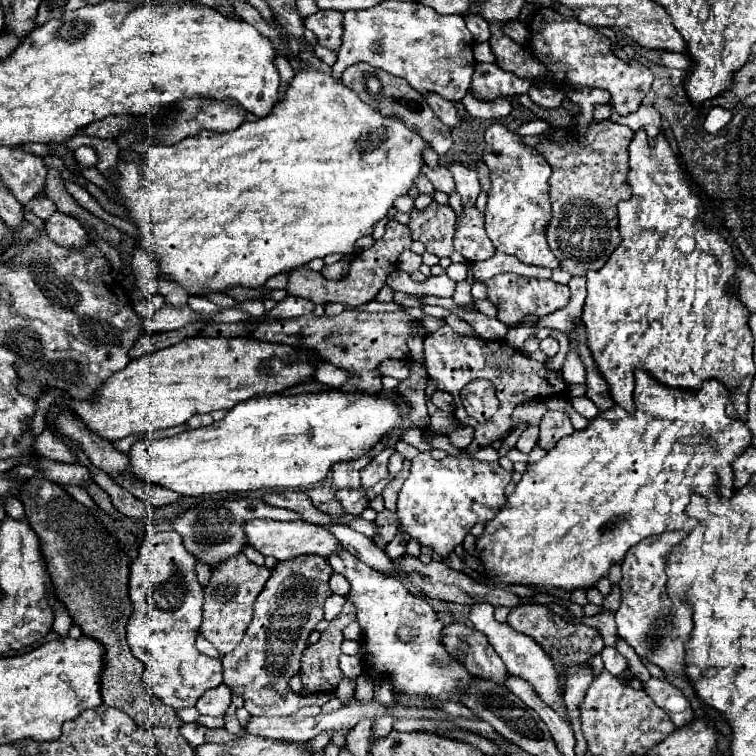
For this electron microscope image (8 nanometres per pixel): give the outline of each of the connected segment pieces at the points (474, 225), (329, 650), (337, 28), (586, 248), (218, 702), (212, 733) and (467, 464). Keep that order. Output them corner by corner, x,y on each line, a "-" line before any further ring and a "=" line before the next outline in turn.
476,206
462,210
456,222
454,250
458,250
468,262
488,260
494,254
494,244
484,230
484,214
=
346,600
338,618
334,618
328,628
320,634
318,644
310,644
300,660
300,680
302,692
300,696
310,696
318,692
334,692
338,682
342,680
342,672
338,668
340,644
344,640
342,630
354,622
354,604
=
318,10
314,16
304,20
304,26
316,34
320,46
338,52
342,44
342,16
342,12
=
604,120
592,122
585,133
572,135
564,142
546,138
534,146
552,168
552,220
546,226
548,246
560,262
560,270
572,276
586,276
588,270
602,268
610,258
610,252
622,242
616,204
630,198
626,172
630,170
628,146
632,138
634,132
628,126
=
220,684
218,688
212,688
212,690
206,690
200,700
196,702
196,710
200,714
210,714
210,716
224,716
224,712
228,710
230,706
230,700
232,698
232,692
226,684
=
220,728
220,730
208,730
206,732
206,742
230,742
234,738
238,738
238,736
236,734
230,734
224,728
=
420,452
418,456
414,456
410,476
398,494
400,528
404,528
404,532
412,540
418,540
422,546
430,546
434,548
434,552
446,556
454,550
454,546
462,544
464,536
470,532
470,528
476,522
492,520
496,512
506,506
504,488
508,486
508,482
510,482
510,472
506,472
498,462
480,462
468,456
434,460
430,452

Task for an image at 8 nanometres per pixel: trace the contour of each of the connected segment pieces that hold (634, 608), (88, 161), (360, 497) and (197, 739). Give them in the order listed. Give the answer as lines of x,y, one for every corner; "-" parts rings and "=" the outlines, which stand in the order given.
664,532
650,536
636,546
632,546
622,562
622,580
620,580
620,610
616,612
618,636
622,636
640,658
656,664
662,670
672,670
684,676
684,644
692,632
692,614
688,606
680,610
674,608
666,592
666,556
672,546
676,546
686,532
=
80,146
74,150
74,158
78,160
78,164
82,166
96,166
98,162
98,154
94,148
88,148
88,146
=
360,486
360,488
350,488
350,490
346,490
346,488
342,488
342,490
338,490
336,492
338,494
338,498
340,498
340,502
342,502
342,506
344,506
344,510
346,512
350,512
350,514
360,514
364,508
368,508
368,498
366,498
366,490
=
196,722
180,726
180,734
184,736
184,740
188,740
190,746
200,746
204,742
204,732
206,732
206,728
202,728

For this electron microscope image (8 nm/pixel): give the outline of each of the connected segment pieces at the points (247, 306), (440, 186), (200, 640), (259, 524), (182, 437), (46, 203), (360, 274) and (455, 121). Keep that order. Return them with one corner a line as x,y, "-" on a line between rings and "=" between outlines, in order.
248,300
248,302
238,302
238,308
244,310
244,312
250,312
254,318
256,316
262,316
266,312
262,301
260,300
=
424,164
424,166
422,166
422,174
436,186
436,190
442,190
442,192
450,194
450,192
456,188
456,184
454,184
454,180
452,180
452,174
450,174
448,168
444,168
444,166
428,168
428,166
=
201,634
197,636
196,647
200,652
202,652
207,656
220,658
220,659
222,658
222,655
=
248,520
244,524
246,534
246,546
256,548
264,556
274,556
278,560
290,560
300,554
318,554
318,556
332,556
334,552
340,552
342,546
338,540
322,526
308,524
304,520
292,520
292,522
278,522
278,520
=
328,390
320,394
296,396
258,396
236,404
228,414
204,428
186,430
182,434
160,440
138,440
132,444
126,472
154,486
178,492
180,496
204,496
216,492
248,492
248,490
274,490
274,488
306,488
324,480
336,462
358,458
366,454
376,442
388,434
400,432
404,420
398,408
380,394
344,394
=
42,196
42,198
32,198
30,204
24,204
24,212
32,212
34,216
46,220
46,216
52,216
56,212
56,206
46,196
=
390,220
388,226
386,226
386,232
380,240
374,242
372,248
368,250
362,250
356,254
356,258
352,260
352,266
350,266
350,274
342,280
326,280
320,272
314,272
310,270
308,266
304,268
296,268
294,272
290,272
288,276
288,294
290,296
300,296
300,298
308,298
312,300
314,304
330,304
330,302
340,302
344,304
346,308
356,308
356,306
362,306
370,300
376,298
376,294
380,292
380,288
386,284
386,276
392,268
396,268
396,260
400,256
402,250
410,248
410,230
408,226
396,222
396,220
=
428,94
424,96
426,102
430,104
430,108
434,110
434,114
450,128
458,128
462,124
462,118
458,116
458,110
454,106
454,102
448,102
444,100
442,96
436,96
436,94

